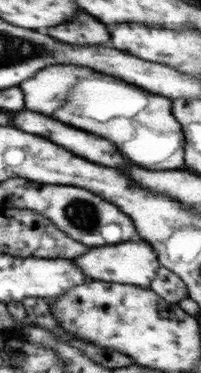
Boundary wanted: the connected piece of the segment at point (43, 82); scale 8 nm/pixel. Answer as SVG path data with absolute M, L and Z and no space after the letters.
M77 64L43 67L18 86L25 89L25 105L29 105L29 111L57 117L67 125L113 141L121 149L123 158L143 169L180 170L185 165L184 129L172 113L172 101L163 95Z

